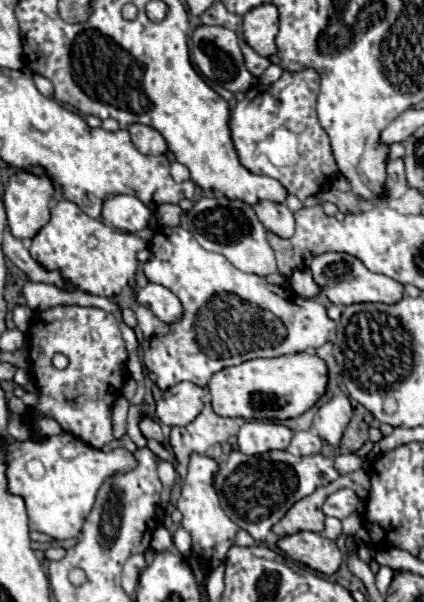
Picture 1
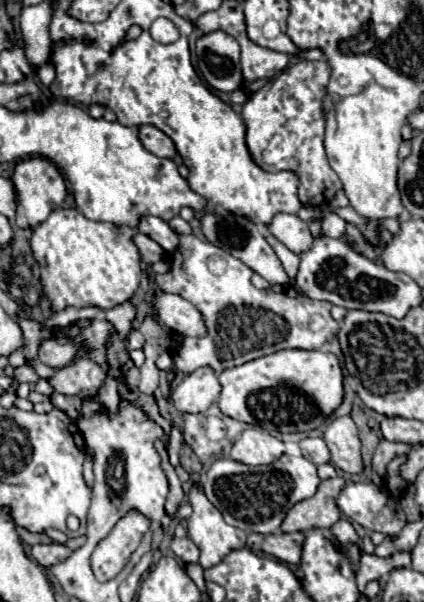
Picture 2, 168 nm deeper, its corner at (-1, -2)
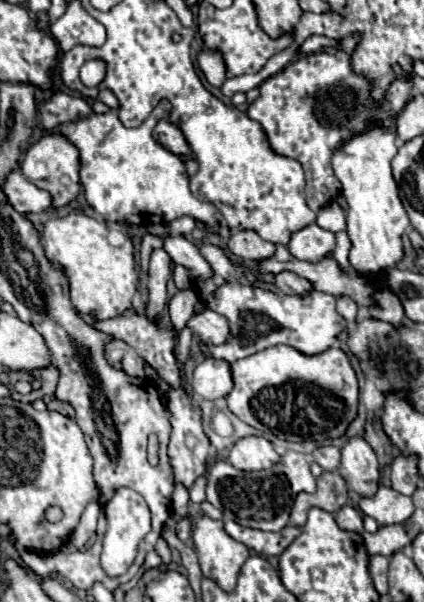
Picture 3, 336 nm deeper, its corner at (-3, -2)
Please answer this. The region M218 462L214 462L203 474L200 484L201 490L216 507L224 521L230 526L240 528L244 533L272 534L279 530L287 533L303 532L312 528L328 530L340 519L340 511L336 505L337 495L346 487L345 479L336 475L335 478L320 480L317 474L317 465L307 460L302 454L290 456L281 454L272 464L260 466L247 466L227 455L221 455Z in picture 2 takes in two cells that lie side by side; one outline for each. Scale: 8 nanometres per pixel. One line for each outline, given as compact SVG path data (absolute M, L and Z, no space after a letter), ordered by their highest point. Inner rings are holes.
M281 454L272 464L247 466L227 455L221 455L203 474L201 490L216 507L224 521L240 528L244 533L272 534L281 529L281 524L292 506L316 494L320 477L317 465L302 454Z
M338 475L322 480L314 496L292 506L282 521L280 530L287 533L305 533L314 527L330 529L340 519L336 500L337 495L346 487L347 482L344 480Z

